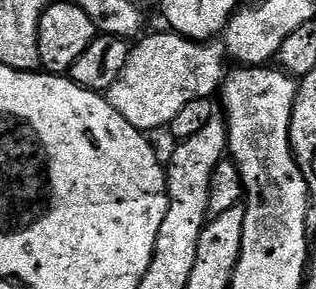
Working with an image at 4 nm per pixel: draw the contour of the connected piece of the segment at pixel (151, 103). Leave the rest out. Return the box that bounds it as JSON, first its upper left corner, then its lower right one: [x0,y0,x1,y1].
[113,34,225,133]

